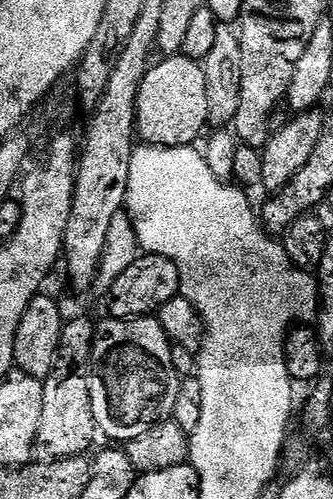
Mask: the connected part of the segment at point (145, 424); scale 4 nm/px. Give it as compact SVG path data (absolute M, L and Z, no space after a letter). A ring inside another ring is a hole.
M145 317L142 319L113 319L105 318L105 323L102 321L96 323L96 340L94 341L94 349L92 350L92 384L90 385L90 401L94 409L94 421L98 428L99 434L104 435L108 439L117 439L117 444L127 445L132 439L142 437L146 433L150 433L150 429L154 429L159 423L167 423L171 420L174 413L174 401L178 401L178 391L182 382L182 376L177 371L174 365L174 357L172 356L173 344L169 343L168 335L162 329L159 318Z

